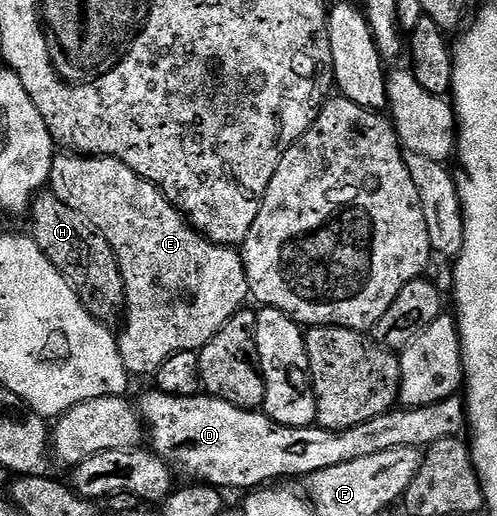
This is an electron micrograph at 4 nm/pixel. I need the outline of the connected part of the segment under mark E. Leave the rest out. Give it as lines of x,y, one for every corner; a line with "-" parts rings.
60,155
52,162
51,195
81,212
104,235
114,250
124,279
126,319
123,321
124,333
118,336
124,369
133,377
151,377
166,358
179,352
199,353
210,338
230,322
232,315
247,305
244,303
249,303
243,255
235,247
215,244
200,235
155,184
143,180
121,160
112,156

